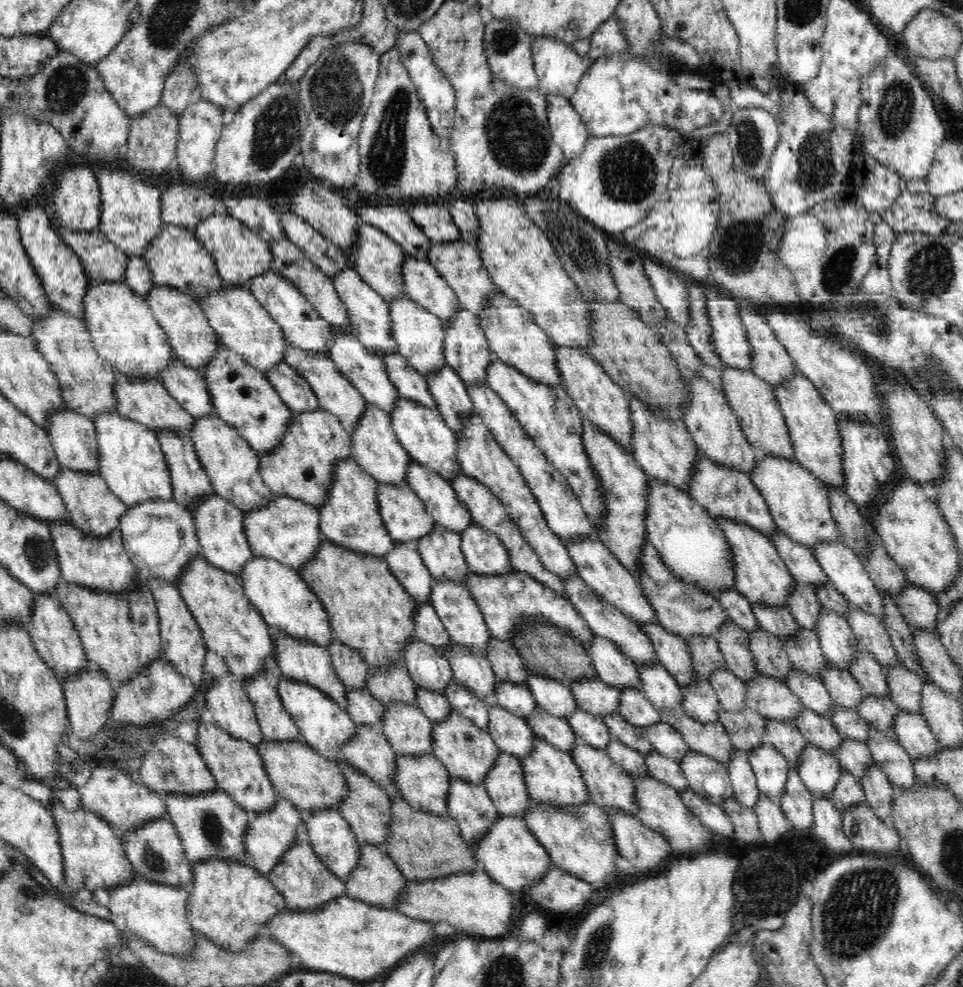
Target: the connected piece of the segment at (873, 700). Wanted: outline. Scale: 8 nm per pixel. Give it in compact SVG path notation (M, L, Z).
M865 695L864 700L860 702L861 706L856 711L869 725L874 729L884 733L890 740L898 741L898 736L893 729L895 717L901 709L886 696Z

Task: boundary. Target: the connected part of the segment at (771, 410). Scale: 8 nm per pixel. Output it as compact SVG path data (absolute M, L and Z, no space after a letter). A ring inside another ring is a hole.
M727 367L722 371L724 394L732 412L742 425L742 430L756 454L756 459L762 460L765 455L794 459L794 445L790 438L790 431L784 420L784 413L780 411L778 399L774 396L773 387L750 370Z

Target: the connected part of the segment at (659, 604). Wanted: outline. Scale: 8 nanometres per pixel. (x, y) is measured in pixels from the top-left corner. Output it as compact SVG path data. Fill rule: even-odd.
M646 540L642 546L642 566L638 580L654 612L658 615L658 621L670 634L681 637L693 635L711 636L730 619L726 609L720 605L717 597L713 597L703 589L680 580L666 566L657 548Z

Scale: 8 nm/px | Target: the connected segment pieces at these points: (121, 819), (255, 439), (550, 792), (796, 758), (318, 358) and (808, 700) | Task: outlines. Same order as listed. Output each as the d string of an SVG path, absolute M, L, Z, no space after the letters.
M104 766L94 768L86 792L80 792L80 800L84 809L103 818L118 833L138 830L138 826L144 826L154 818L168 817L163 796L148 790L144 784L136 784L128 774Z
M219 343L214 358L210 359L211 362L201 374L205 376L206 388L210 389L210 397L214 401L214 414L231 424L259 455L270 454L270 450L274 450L274 446L278 446L278 442L284 438L295 413L292 413L290 407L278 396L278 391L270 384L266 374L248 365L241 354L228 350Z
M535 736L534 751L524 758L520 758L523 766L523 774L527 785L530 800L535 804L546 804L552 806L574 806L586 804L591 798L588 796L587 785L582 777L571 754L555 748Z
M766 719L766 727L769 743L786 758L789 768L797 770L803 751L809 746L808 740L792 722Z
M286 342L286 350L284 350L285 363L294 368L299 376L302 376L318 397L320 409L334 414L342 423L342 426L350 433L356 430L358 426L358 418L364 414L366 410L366 402L362 393L348 381L337 369L335 363L330 360L326 354L316 354L307 350L300 350L293 346L290 342Z
M792 670L786 678L788 688L801 700L806 709L831 718L835 708L833 698L818 676L810 676L801 670Z

